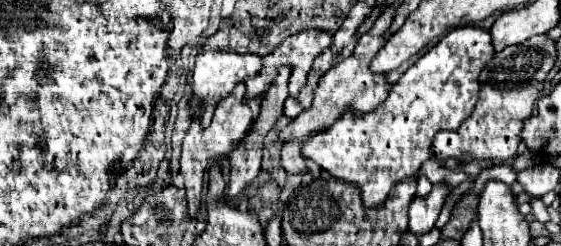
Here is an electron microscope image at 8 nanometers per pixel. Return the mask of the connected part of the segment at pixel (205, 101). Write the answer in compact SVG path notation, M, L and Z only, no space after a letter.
M202 52L196 56L196 66L192 72L192 98L190 98L190 116L200 122L202 128L210 126L212 112L216 104L226 98L236 84L244 82L246 78L254 78L262 68L260 56L256 54L232 54L232 52Z

